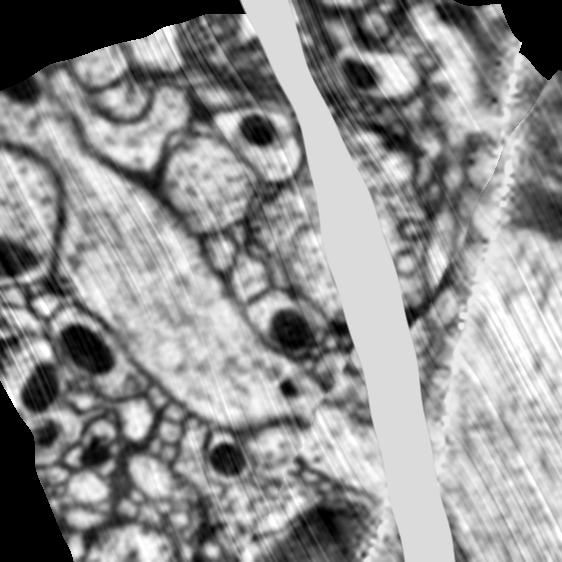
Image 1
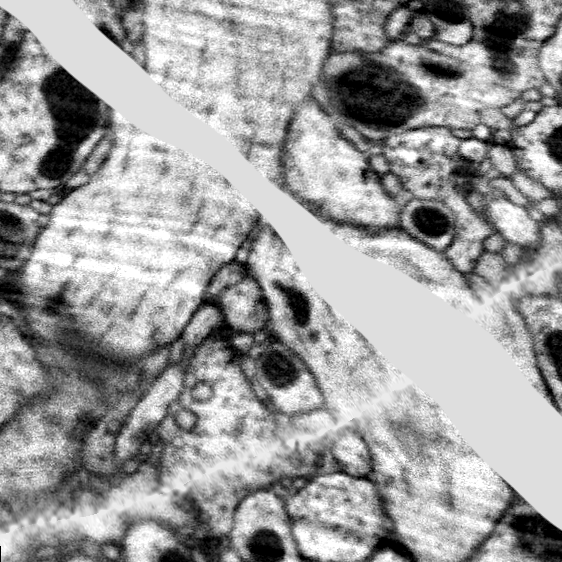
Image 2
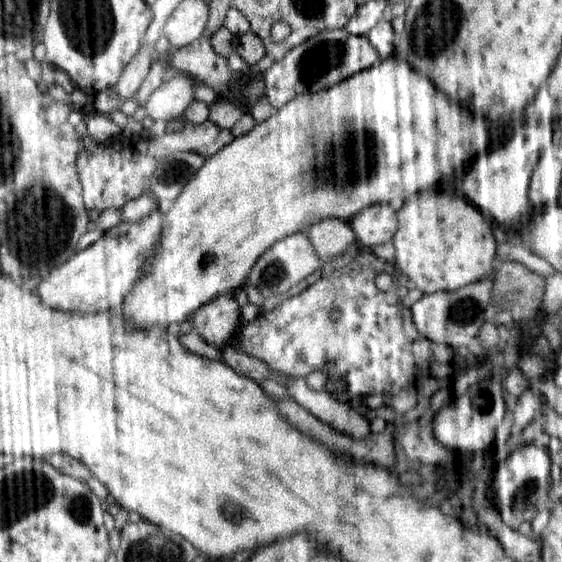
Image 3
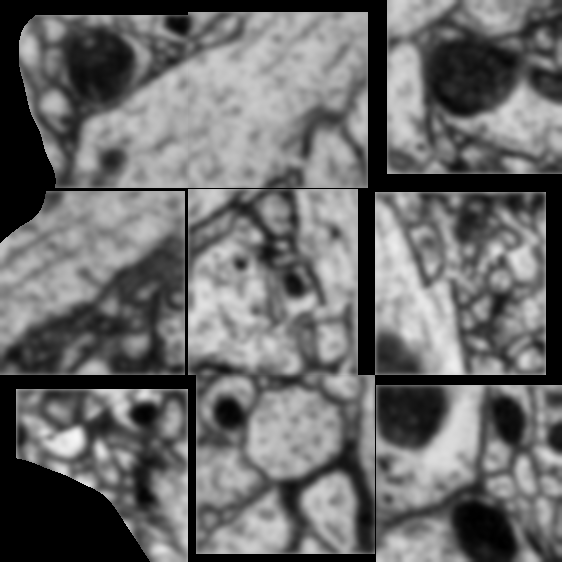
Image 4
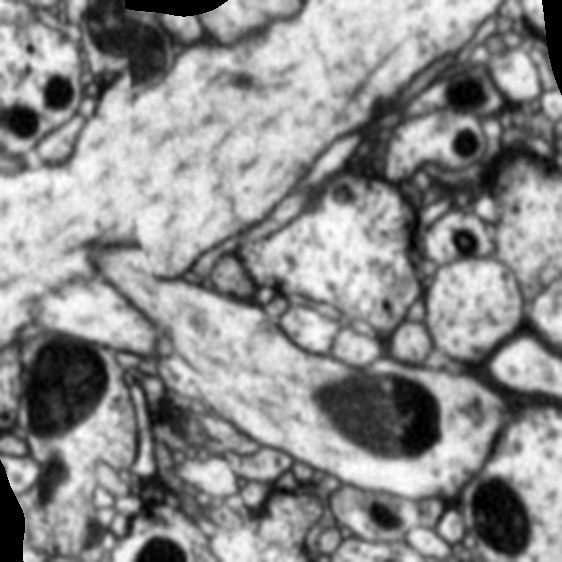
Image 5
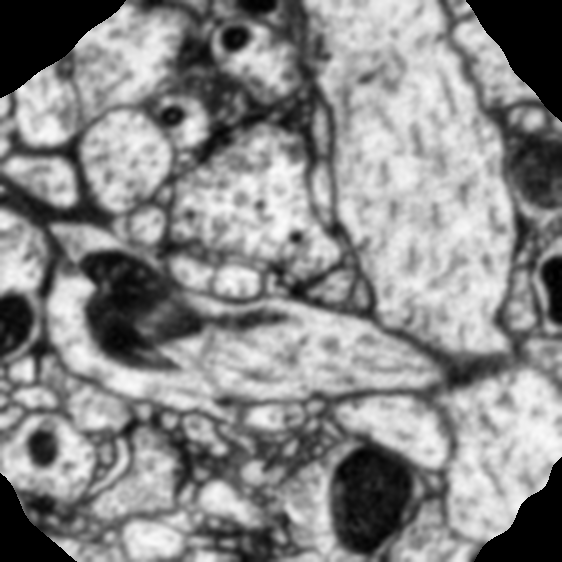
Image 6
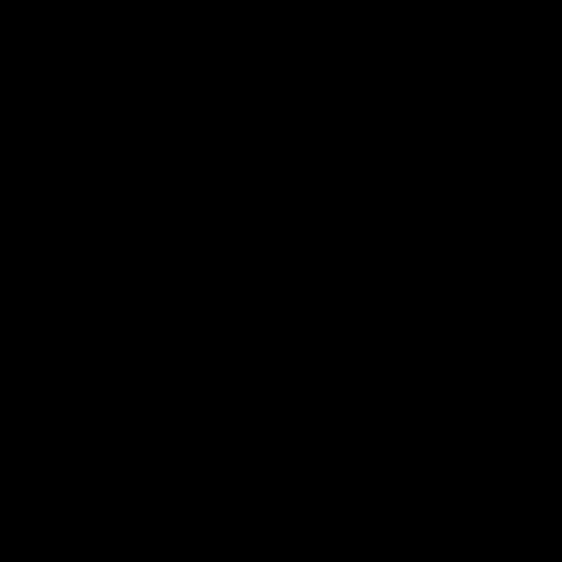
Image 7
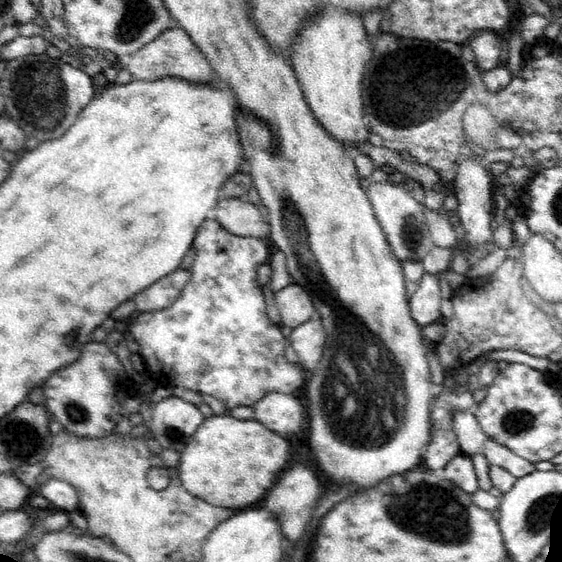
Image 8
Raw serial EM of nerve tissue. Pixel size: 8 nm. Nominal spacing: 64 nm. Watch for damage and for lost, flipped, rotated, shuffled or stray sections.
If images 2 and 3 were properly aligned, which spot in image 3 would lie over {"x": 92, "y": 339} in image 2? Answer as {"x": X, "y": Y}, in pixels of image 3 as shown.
{"x": 263, "y": 473}

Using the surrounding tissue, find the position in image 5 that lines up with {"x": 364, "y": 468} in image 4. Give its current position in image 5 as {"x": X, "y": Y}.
{"x": 491, "y": 388}

